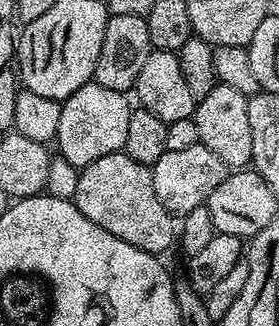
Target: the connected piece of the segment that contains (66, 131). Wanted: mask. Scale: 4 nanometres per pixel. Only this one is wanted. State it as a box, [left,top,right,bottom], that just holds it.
[55,81,134,168]

